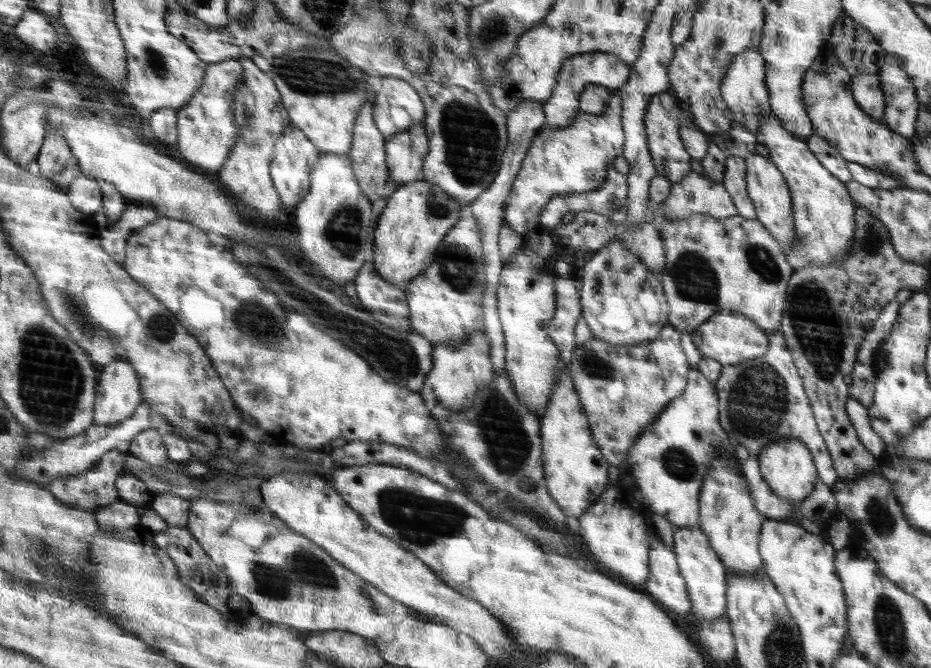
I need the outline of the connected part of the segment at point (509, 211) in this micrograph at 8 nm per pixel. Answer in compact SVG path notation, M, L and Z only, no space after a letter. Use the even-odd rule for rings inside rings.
M613 90L611 104L604 109L604 114L588 114L580 110L580 113L576 113L576 120L566 127L558 129L542 125L532 138L522 166L513 180L508 204L502 214L503 225L513 228L522 236L536 230L543 232L540 218L552 197L587 193L600 188L607 180L608 166L623 153L626 144L622 114L623 98L619 90Z

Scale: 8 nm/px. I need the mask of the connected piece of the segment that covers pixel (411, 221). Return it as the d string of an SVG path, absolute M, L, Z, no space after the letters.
M422 177L416 181L408 182L406 185L398 186L387 196L384 204L385 208L379 214L377 228L374 230L371 256L374 257L375 269L384 281L404 288L414 277L418 278L420 274L426 272L428 266L435 260L439 245L461 220L465 207L460 205L452 195L446 193L440 185L426 181Z

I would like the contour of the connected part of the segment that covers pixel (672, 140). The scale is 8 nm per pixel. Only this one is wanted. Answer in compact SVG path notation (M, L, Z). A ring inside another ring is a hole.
M666 90L652 97L646 116L647 140L656 170L660 176L668 178L672 185L678 184L684 176L692 171L690 167L691 154L688 154L682 136L679 134L682 114L676 97Z

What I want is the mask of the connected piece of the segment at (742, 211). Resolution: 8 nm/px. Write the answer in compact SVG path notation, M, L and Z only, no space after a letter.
M743 159L727 160L725 165L726 172L722 182L724 186L727 186L735 206L739 210L738 216L748 219L758 218L755 203L747 193L746 165Z

